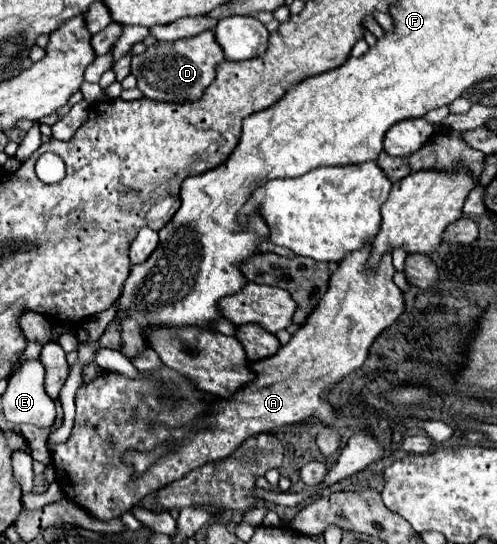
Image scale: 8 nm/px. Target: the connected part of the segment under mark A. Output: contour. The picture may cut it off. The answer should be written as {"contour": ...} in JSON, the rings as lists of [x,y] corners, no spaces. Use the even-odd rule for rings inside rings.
{"contour":[[[354,251],[346,255],[344,261],[340,261],[340,267],[332,273],[328,291],[324,293],[324,297],[320,299],[318,307],[312,311],[308,321],[292,335],[292,341],[288,345],[280,347],[276,355],[272,355],[270,359],[260,359],[252,363],[252,371],[256,371],[258,377],[252,383],[248,383],[240,393],[236,393],[232,399],[222,399],[222,403],[218,401],[216,405],[208,405],[200,399],[200,393],[190,391],[188,379],[184,379],[180,373],[168,367],[160,371],[146,371],[146,375],[152,375],[152,379],[144,379],[144,377],[128,379],[120,373],[104,371],[92,383],[82,385],[76,393],[76,421],[74,421],[70,439],[62,445],[48,445],[54,459],[56,479],[64,489],[66,497],[82,505],[84,509],[88,509],[96,519],[110,521],[130,511],[148,493],[166,487],[168,483],[180,479],[192,469],[202,467],[210,461],[228,457],[250,435],[272,431],[278,425],[298,423],[312,415],[316,415],[326,423],[334,423],[338,413],[332,407],[324,407],[324,403],[320,401],[320,395],[332,389],[342,377],[358,369],[366,361],[368,351],[376,341],[376,337],[384,329],[388,329],[392,323],[396,323],[396,319],[406,309],[404,295],[392,281],[392,275],[396,271],[392,265],[392,257],[388,253],[384,257],[386,259],[382,259],[378,271],[368,275],[364,271],[364,251]],[[168,441],[174,445],[174,449],[168,451],[164,457],[160,457],[138,479],[132,477],[134,475],[132,467],[120,461],[120,453],[124,453],[126,449],[134,447],[138,451],[148,451],[158,443],[168,443]]]}

